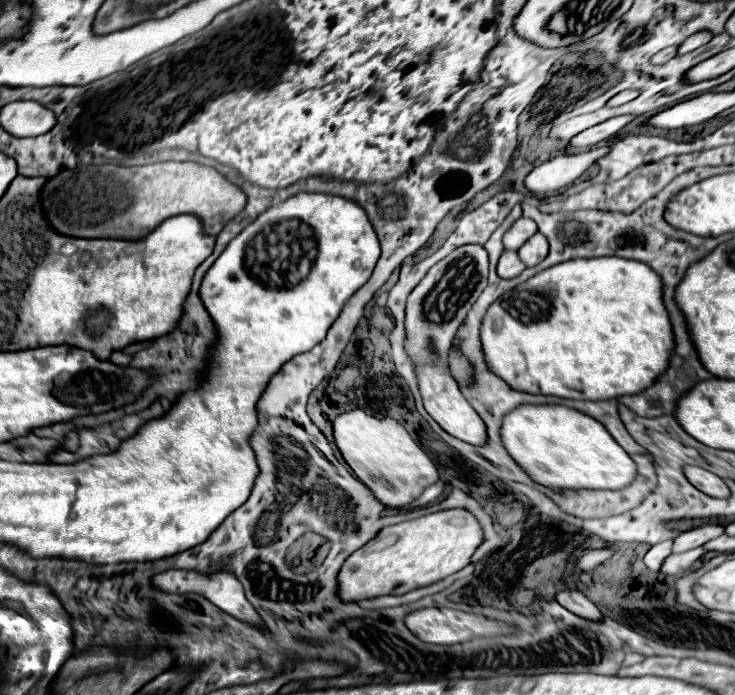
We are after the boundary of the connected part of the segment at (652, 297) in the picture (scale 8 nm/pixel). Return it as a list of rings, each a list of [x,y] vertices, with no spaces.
[[[620,257],[576,259],[554,265],[502,295],[482,323],[488,367],[512,389],[564,399],[606,401],[638,395],[668,369],[676,349],[672,321],[662,301],[662,279],[652,267]]]

